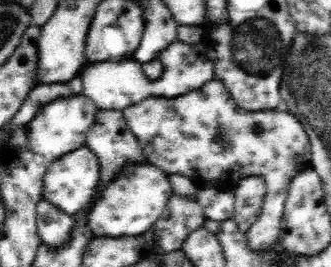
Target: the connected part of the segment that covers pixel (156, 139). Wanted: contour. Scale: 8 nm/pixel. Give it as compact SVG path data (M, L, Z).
M217 78L205 83L201 89L169 99L145 99L143 103L127 107L122 112L150 164L167 174L181 175L195 183L219 184L229 190L244 178L261 177L267 189L263 214L245 235L251 250L265 250L277 243L290 184L299 173L312 170L310 141L295 115L277 110L244 111Z

